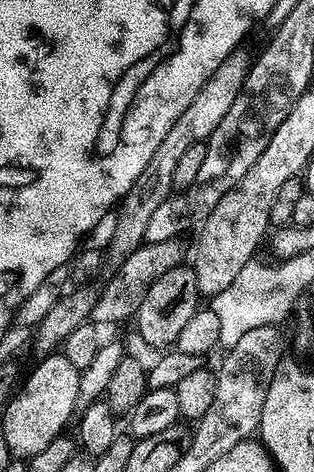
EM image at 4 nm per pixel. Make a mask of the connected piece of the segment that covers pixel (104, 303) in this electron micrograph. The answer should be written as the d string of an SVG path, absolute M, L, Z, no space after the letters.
M178 238L167 242L155 242L154 244L142 244L131 258L127 258L112 273L113 277L102 287L97 294L97 301L93 307L91 317L94 324L99 322L111 322L118 326L124 325L124 320L132 321L136 317L139 306L143 306L143 298L147 298L147 290L151 290L151 285L155 283L155 278L163 278L167 270L180 268L187 260L186 241Z

